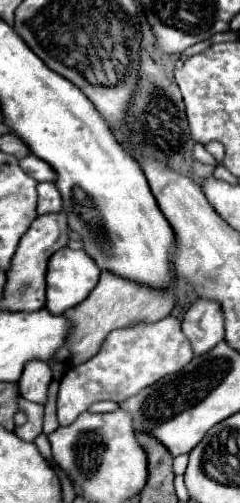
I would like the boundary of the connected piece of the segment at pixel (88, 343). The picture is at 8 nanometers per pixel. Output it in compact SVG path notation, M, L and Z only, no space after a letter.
M103 271L97 287L89 293L89 297L85 301L81 301L75 309L69 309L65 313L65 317L71 319L71 323L73 323L73 329L71 329L71 335L67 341L71 357L65 365L75 367L75 365L91 359L101 349L107 335L119 327L135 325L141 321L153 323L153 321L167 317L173 311L175 303L177 303L177 299L171 289L151 289L151 287L139 285L135 281L123 279L111 271Z

